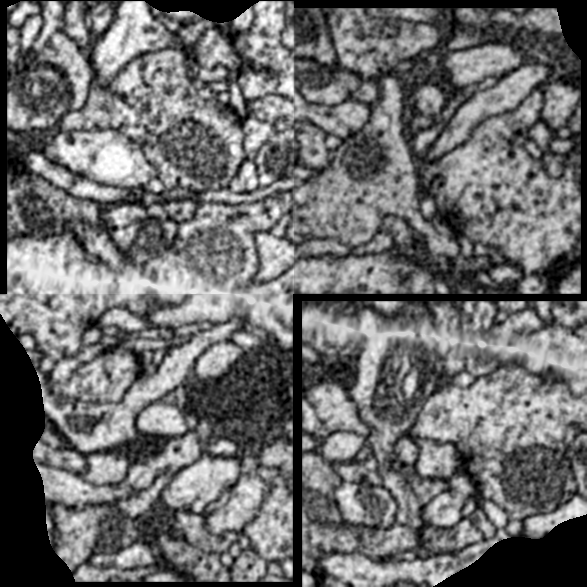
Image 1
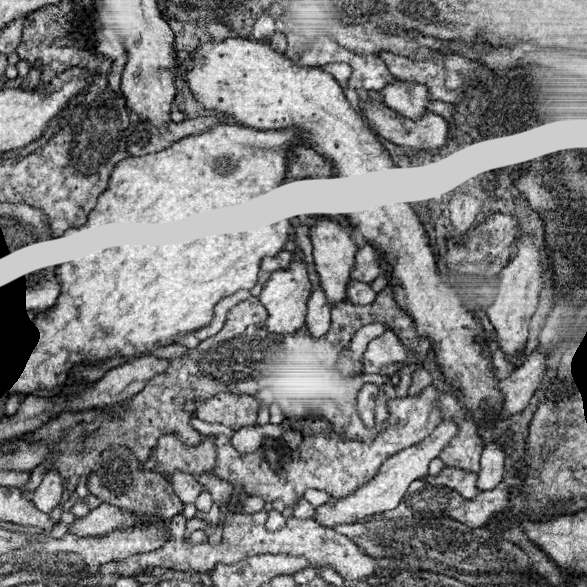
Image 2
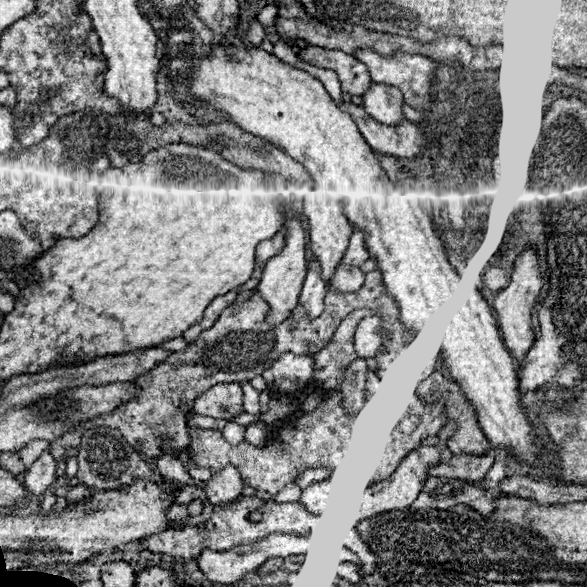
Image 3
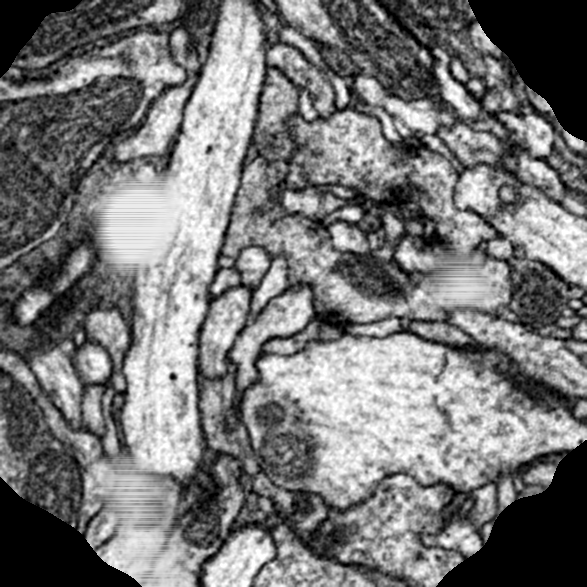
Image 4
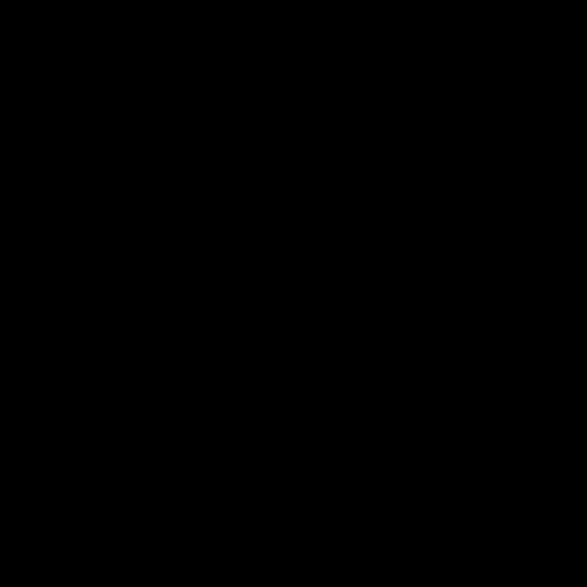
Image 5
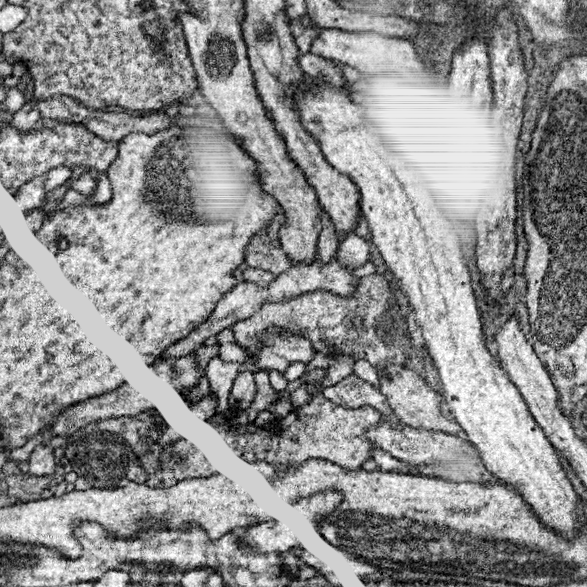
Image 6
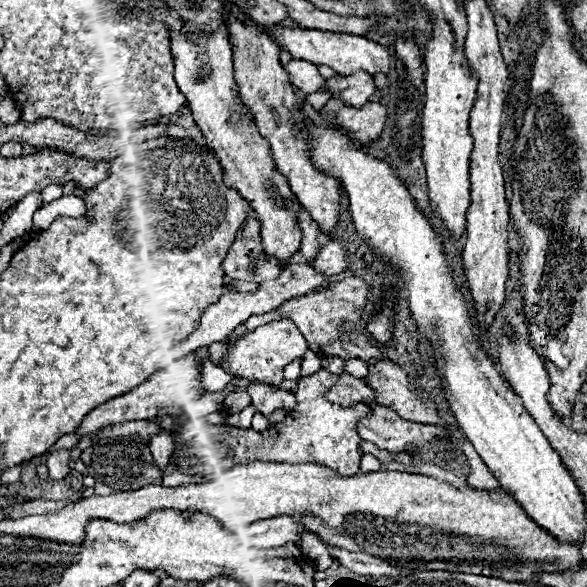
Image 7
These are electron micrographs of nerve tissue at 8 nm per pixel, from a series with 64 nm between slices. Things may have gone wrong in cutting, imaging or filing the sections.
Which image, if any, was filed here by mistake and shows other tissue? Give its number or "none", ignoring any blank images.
1

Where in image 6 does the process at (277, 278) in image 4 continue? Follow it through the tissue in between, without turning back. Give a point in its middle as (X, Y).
(328, 245)

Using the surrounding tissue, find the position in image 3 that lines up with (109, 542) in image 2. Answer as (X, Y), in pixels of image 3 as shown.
(99, 526)

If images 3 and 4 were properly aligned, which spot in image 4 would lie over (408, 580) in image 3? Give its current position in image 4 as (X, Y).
(419, 23)

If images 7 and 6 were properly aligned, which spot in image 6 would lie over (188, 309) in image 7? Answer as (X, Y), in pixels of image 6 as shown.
(202, 298)

